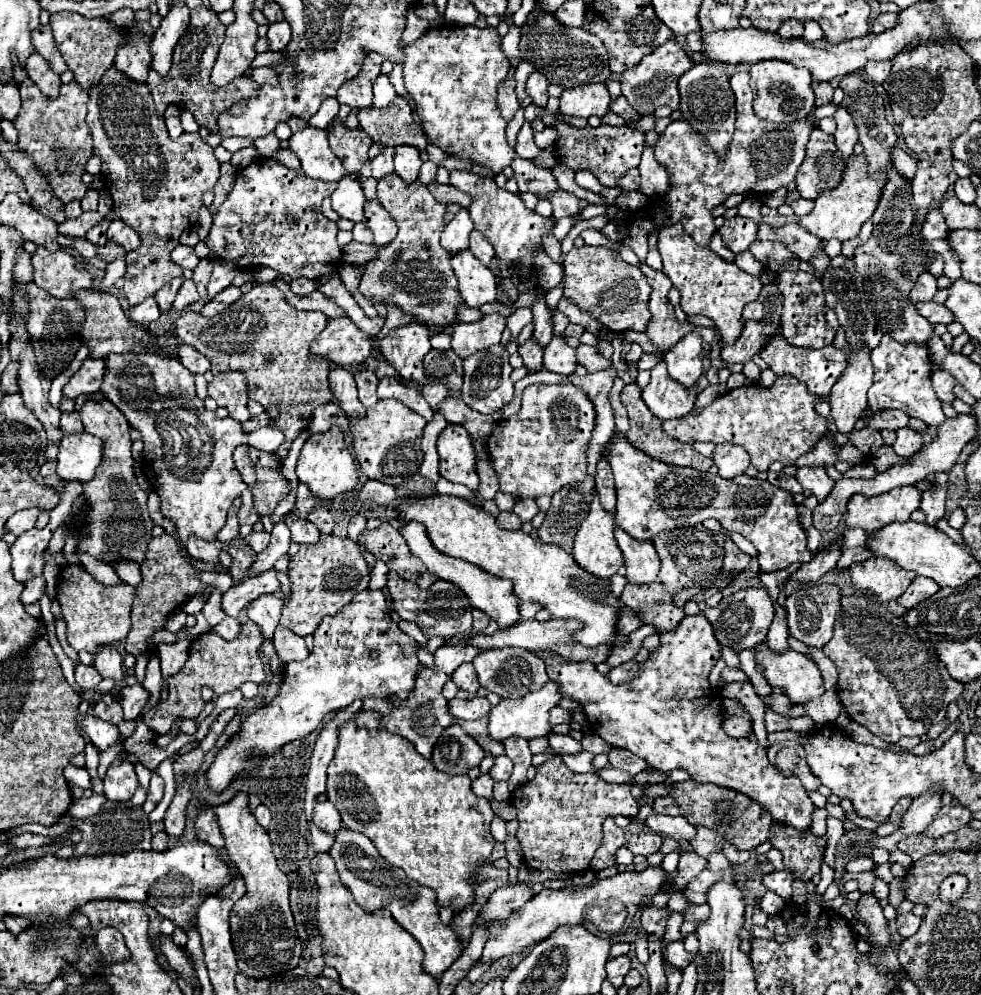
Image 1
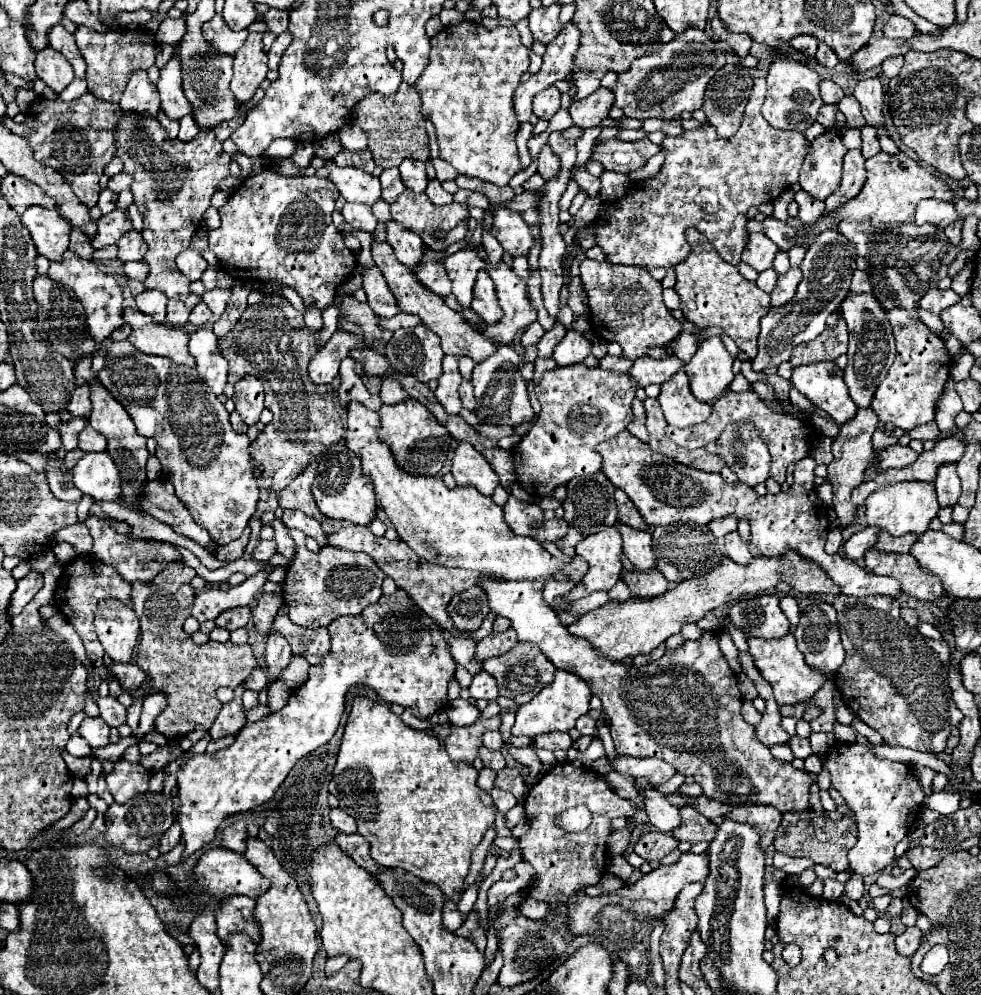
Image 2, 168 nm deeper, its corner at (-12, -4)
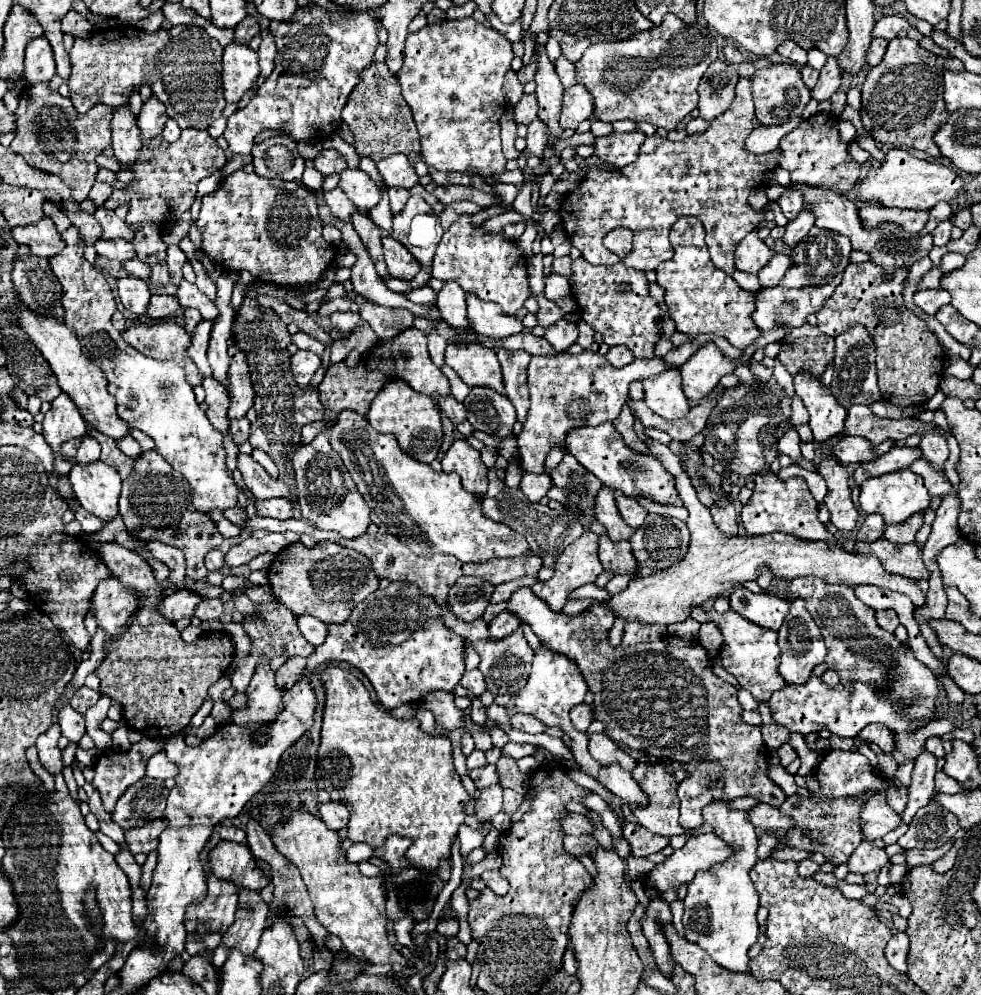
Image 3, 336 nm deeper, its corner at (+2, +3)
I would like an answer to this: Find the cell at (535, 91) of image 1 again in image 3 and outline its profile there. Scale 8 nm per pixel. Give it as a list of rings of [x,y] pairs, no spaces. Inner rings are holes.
[[[524,94],[520,102],[514,106],[514,116],[516,116],[516,122],[520,124],[530,124],[536,118],[536,112],[538,112],[538,104],[534,94]]]

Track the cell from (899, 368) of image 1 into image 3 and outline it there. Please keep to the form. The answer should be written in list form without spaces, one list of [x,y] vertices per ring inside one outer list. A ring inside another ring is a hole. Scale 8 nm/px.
[[[872,262],[848,264],[848,268],[844,270],[844,278],[834,294],[826,300],[822,310],[816,312],[818,328],[830,336],[842,334],[850,324],[868,328],[878,348],[876,370],[880,394],[884,400],[890,400],[892,404],[902,408],[924,404],[928,398],[932,398],[936,394],[944,368],[944,350],[938,344],[934,332],[930,332],[926,322],[898,300],[902,298],[902,282],[906,274],[908,270],[900,270],[890,280],[884,278],[882,268]]]

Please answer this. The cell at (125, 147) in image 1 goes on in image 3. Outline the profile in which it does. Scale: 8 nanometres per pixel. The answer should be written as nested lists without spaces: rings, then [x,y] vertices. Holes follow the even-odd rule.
[[[186,128],[182,130],[180,138],[176,142],[164,142],[162,138],[158,138],[160,142],[154,144],[154,140],[150,144],[144,144],[142,146],[142,156],[138,158],[138,164],[134,164],[134,168],[128,168],[134,178],[132,182],[126,184],[126,188],[118,190],[118,192],[112,192],[112,196],[104,202],[106,208],[114,210],[118,208],[120,204],[128,204],[128,214],[126,214],[126,222],[134,222],[138,224],[138,232],[132,240],[134,248],[136,248],[136,256],[146,262],[152,270],[150,278],[146,280],[152,286],[162,286],[162,284],[170,284],[170,274],[168,274],[168,268],[166,268],[166,244],[162,240],[162,234],[164,234],[164,228],[176,218],[180,216],[182,212],[190,210],[192,202],[196,200],[196,186],[202,178],[210,176],[214,170],[222,168],[226,164],[226,156],[224,156],[224,150],[220,150],[220,146],[216,144],[216,140],[208,134],[208,130],[198,130],[198,128]]]

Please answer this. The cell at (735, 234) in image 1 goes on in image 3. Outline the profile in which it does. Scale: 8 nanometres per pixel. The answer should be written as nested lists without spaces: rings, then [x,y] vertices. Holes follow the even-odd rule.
[[[750,232],[742,244],[738,244],[736,252],[734,252],[734,260],[736,260],[736,268],[742,272],[750,272],[750,274],[758,274],[758,270],[770,260],[774,252],[758,238],[758,232]]]

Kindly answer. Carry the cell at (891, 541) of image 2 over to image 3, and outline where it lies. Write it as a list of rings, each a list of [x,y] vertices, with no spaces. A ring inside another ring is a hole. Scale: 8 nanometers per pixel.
[[[922,512],[914,514],[910,520],[902,522],[902,524],[888,524],[882,532],[882,538],[894,542],[894,544],[908,544],[914,542],[914,534],[918,532],[918,528],[924,524],[922,520]]]

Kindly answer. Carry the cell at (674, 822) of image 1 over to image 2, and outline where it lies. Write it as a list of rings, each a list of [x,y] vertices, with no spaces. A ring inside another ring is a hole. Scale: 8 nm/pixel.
[[[634,783],[636,791],[644,795],[644,809],[648,813],[650,823],[662,831],[662,833],[670,833],[672,829],[676,829],[676,825],[680,825],[680,811],[676,805],[672,805],[662,793],[658,793],[654,787],[640,787],[638,783]]]

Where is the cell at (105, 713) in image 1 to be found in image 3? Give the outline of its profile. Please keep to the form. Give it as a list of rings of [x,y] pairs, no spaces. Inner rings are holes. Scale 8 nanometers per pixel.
[[[82,686],[82,688],[78,688],[76,694],[72,696],[70,706],[72,706],[74,710],[78,710],[80,714],[84,714],[90,706],[94,706],[94,704],[98,702],[98,698],[100,698],[100,692],[98,692],[98,690],[90,690],[90,688]]]

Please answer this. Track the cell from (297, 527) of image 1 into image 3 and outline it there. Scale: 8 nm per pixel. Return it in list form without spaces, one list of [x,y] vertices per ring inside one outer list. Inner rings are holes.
[[[286,498],[258,500],[256,508],[258,508],[260,516],[270,516],[270,518],[278,518],[278,520],[288,520],[294,514],[294,508],[292,508],[290,500],[286,500]]]

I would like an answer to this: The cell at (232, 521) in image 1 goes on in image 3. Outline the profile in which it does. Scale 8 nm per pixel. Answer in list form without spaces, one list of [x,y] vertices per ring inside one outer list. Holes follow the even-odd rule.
[[[228,542],[228,544],[224,544],[222,548],[210,550],[210,552],[206,554],[206,568],[208,568],[208,572],[222,570],[222,568],[226,566],[226,562],[224,562],[224,556],[226,556],[226,550],[228,550],[232,544],[234,544],[234,542]]]

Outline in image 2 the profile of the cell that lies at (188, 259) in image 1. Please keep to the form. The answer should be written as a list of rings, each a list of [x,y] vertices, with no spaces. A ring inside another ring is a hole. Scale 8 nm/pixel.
[[[186,249],[176,257],[176,267],[180,273],[184,273],[190,281],[198,281],[200,275],[204,273],[204,269],[208,267],[204,257],[200,255],[200,251],[194,249]]]

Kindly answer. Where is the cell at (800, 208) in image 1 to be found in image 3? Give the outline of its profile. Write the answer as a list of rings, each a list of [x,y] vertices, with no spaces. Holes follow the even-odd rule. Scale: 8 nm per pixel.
[[[786,188],[786,192],[784,192],[782,198],[778,200],[778,204],[780,204],[784,216],[786,216],[788,220],[792,220],[792,218],[802,210],[802,204],[804,204],[802,192],[798,192],[798,188]]]

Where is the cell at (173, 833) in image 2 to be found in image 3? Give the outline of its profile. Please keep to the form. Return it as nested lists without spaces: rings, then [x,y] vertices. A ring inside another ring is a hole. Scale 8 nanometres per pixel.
[[[158,818],[152,824],[126,830],[124,834],[126,834],[126,842],[130,846],[130,852],[132,854],[138,854],[138,852],[148,854],[148,852],[156,850],[158,848],[158,836],[164,828],[166,828],[166,818]]]

